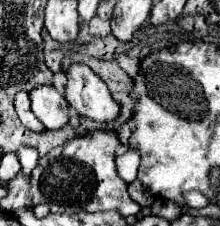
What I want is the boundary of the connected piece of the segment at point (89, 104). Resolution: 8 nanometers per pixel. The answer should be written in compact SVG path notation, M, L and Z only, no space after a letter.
M72 64L66 70L66 78L66 100L80 116L100 124L112 122L120 116L120 104L86 64Z

